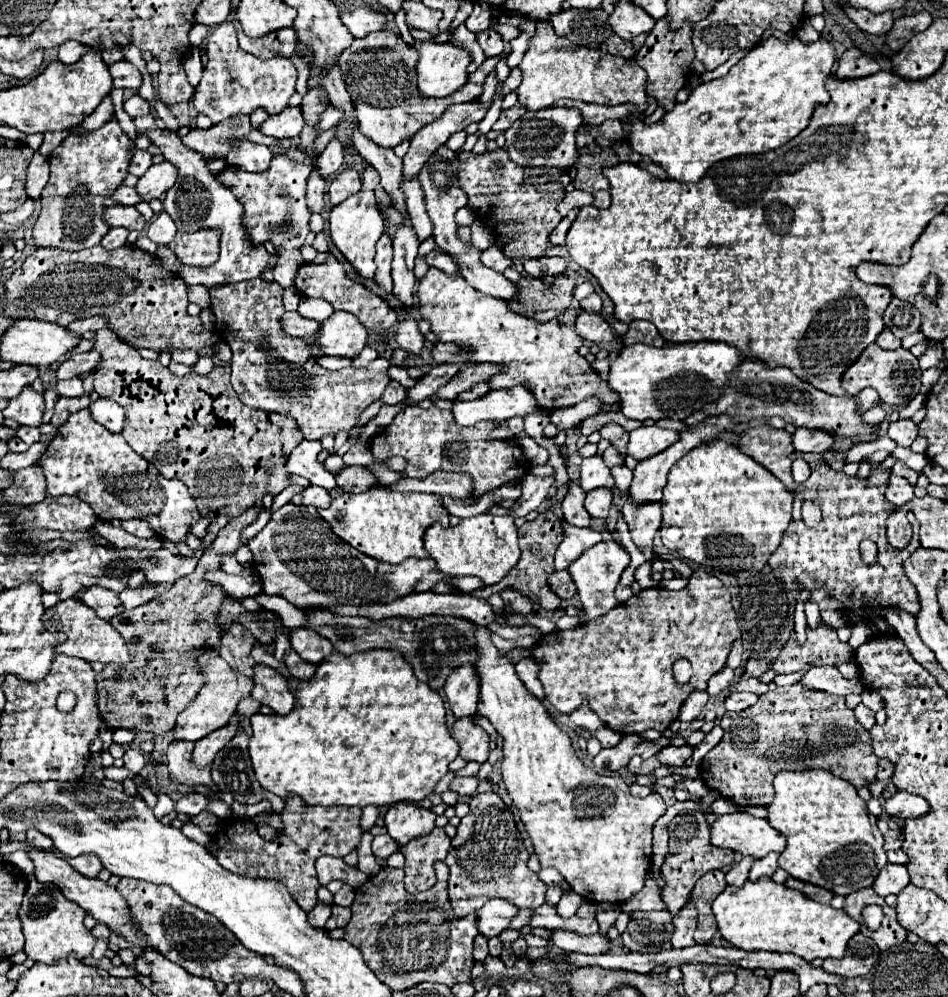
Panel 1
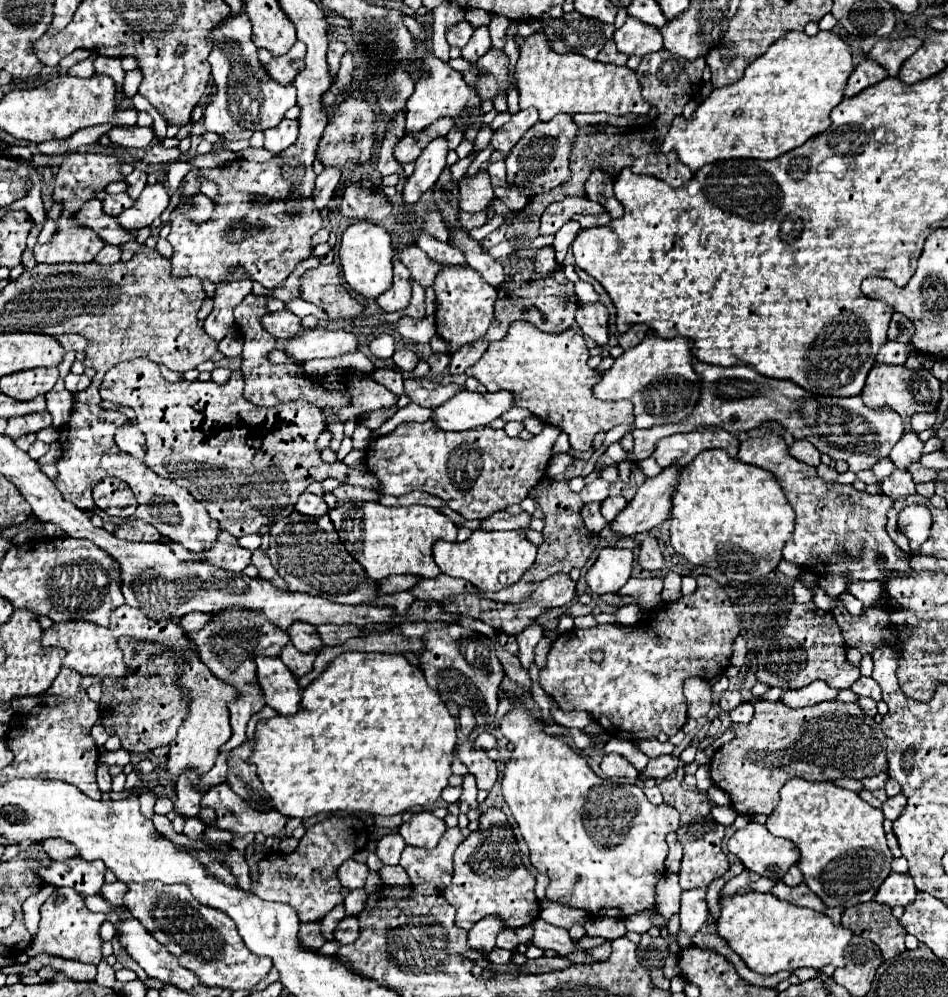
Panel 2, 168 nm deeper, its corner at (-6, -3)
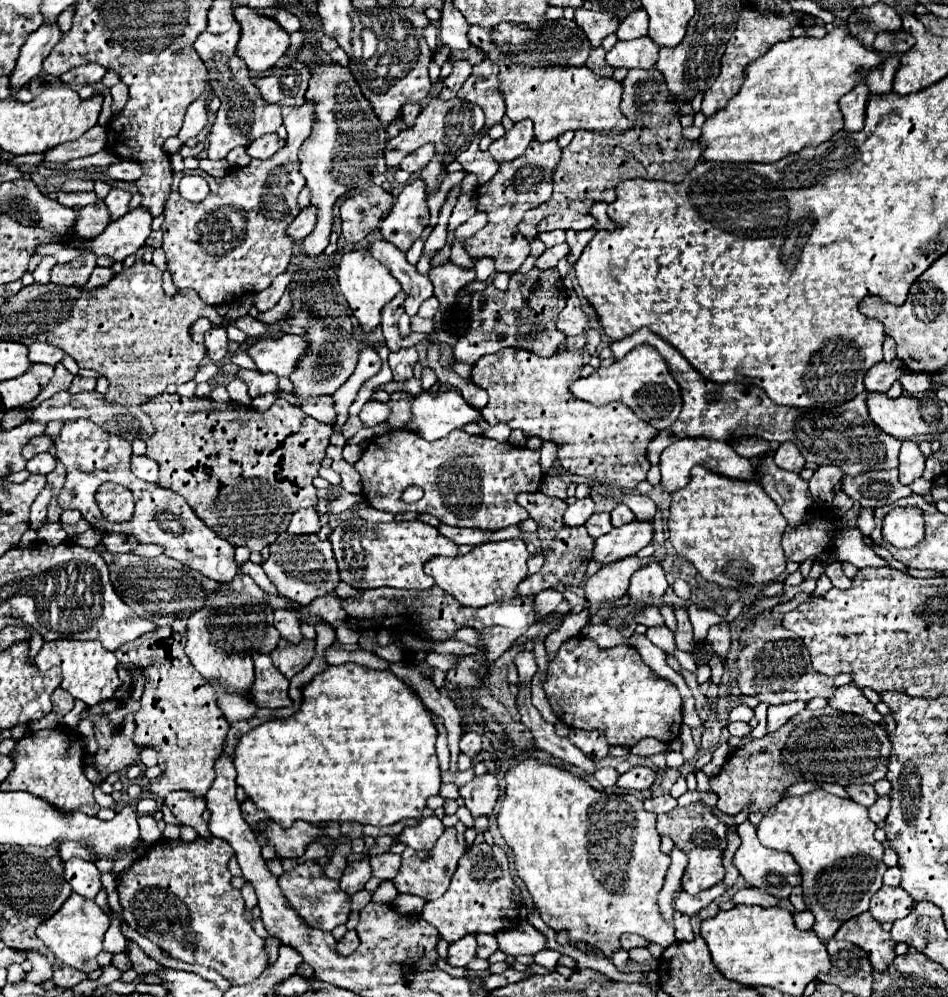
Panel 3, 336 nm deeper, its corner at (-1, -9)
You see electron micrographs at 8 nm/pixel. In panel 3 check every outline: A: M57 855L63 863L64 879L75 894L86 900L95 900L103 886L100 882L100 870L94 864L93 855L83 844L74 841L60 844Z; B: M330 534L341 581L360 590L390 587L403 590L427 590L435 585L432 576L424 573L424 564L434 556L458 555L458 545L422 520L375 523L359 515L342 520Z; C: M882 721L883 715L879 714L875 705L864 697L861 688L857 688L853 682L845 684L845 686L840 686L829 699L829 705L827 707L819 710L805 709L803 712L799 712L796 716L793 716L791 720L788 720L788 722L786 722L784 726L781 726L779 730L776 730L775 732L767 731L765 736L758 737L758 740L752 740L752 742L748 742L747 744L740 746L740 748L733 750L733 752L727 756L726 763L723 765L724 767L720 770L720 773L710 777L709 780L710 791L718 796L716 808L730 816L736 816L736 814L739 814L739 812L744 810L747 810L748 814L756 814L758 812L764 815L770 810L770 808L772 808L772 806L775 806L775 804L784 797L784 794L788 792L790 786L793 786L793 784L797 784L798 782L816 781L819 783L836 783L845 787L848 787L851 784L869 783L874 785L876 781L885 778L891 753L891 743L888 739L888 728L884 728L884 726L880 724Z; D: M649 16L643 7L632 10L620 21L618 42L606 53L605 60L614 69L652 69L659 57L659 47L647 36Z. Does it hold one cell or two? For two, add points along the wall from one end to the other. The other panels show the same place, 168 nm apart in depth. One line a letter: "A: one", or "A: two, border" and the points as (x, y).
A: two, border (93, 860), (82, 859), (76, 856), (67, 859), (63, 863)
B: one
C: two, border (829, 706), (836, 710), (862, 715), (870, 721), (879, 723)
D: two, border (646, 35), (631, 39), (618, 39)

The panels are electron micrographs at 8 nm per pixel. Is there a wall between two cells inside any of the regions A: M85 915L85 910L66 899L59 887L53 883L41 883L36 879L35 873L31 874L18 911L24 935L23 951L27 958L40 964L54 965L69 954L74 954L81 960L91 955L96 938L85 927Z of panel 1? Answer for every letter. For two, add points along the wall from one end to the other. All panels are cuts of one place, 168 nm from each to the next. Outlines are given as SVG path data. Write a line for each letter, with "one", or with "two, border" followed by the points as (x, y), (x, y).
A: one

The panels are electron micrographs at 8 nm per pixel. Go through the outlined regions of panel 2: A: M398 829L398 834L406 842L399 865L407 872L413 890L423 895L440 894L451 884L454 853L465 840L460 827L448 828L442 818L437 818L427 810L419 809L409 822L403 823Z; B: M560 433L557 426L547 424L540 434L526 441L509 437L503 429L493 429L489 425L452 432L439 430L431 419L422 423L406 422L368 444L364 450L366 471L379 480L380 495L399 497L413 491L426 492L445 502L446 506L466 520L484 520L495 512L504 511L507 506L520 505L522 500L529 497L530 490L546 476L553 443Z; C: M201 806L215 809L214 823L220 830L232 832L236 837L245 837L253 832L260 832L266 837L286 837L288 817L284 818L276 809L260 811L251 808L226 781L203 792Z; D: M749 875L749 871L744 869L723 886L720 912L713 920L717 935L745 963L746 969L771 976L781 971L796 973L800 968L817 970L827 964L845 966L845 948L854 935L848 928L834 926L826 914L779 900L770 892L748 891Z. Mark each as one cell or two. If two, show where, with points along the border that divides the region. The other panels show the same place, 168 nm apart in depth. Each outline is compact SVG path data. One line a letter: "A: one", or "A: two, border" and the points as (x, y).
A: two, border (447, 827), (433, 847), (406, 845)
B: one
C: one
D: two, border (747, 890), (741, 890), (720, 897)

